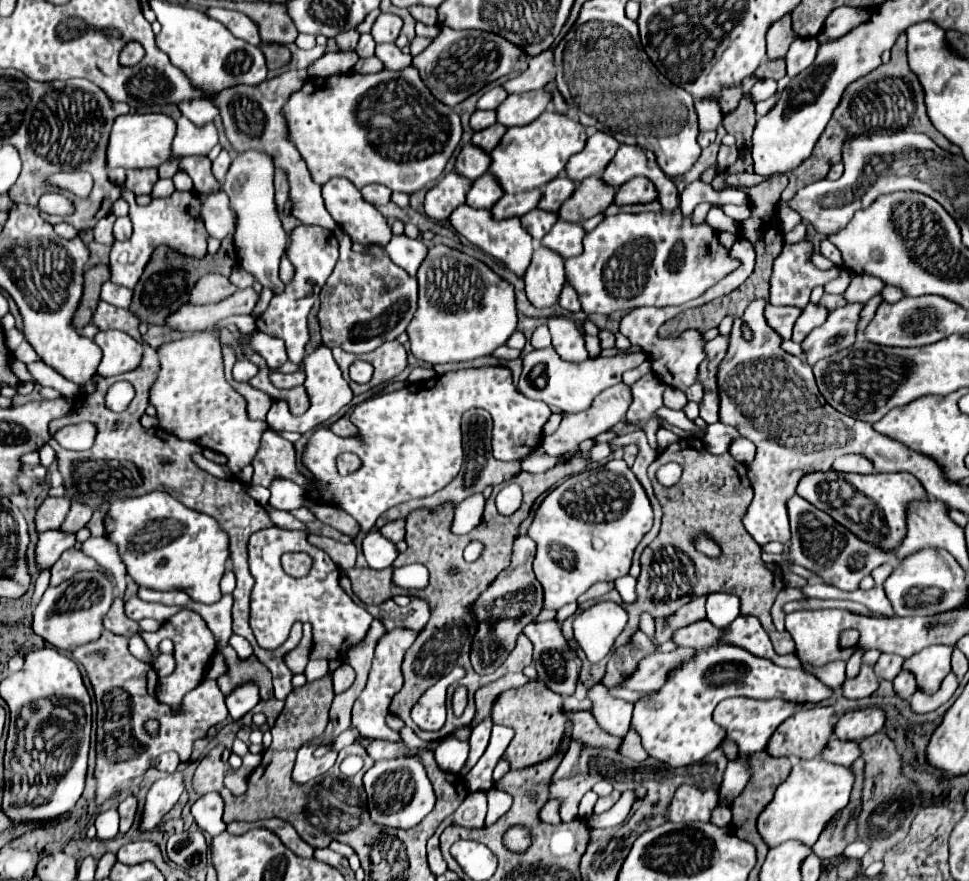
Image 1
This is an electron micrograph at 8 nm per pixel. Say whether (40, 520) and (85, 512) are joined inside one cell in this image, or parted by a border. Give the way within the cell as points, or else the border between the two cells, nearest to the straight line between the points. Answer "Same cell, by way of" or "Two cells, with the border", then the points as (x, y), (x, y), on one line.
Two cells, with the border (59, 530), (59, 527), (61, 527), (61, 525), (65, 522), (66, 516), (69, 514), (70, 506), (72, 505), (72, 499)

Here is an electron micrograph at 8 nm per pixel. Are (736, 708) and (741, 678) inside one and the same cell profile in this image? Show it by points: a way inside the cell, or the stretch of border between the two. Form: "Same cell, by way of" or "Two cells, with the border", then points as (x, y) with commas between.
Two cells, with the border (726, 738), (725, 728), (715, 723), (713, 719), (715, 707), (726, 698), (744, 697), (754, 700), (777, 698), (778, 700), (800, 704), (801, 707)

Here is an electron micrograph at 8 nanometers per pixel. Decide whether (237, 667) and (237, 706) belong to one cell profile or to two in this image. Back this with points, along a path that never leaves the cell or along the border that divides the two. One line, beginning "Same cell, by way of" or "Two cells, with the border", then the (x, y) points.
Two cells, with the border (226, 697), (229, 696), (232, 693), (232, 691), (238, 686), (246, 685), (248, 682), (254, 682), (254, 684), (258, 687), (260, 699)

